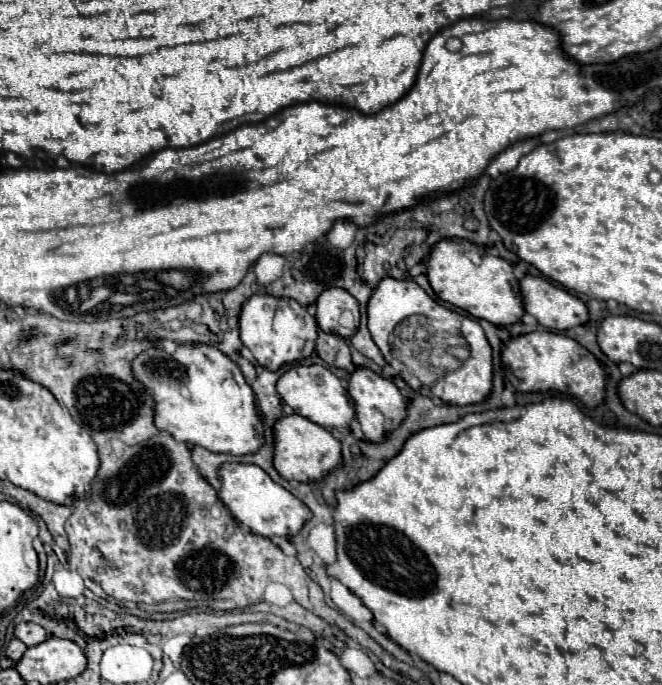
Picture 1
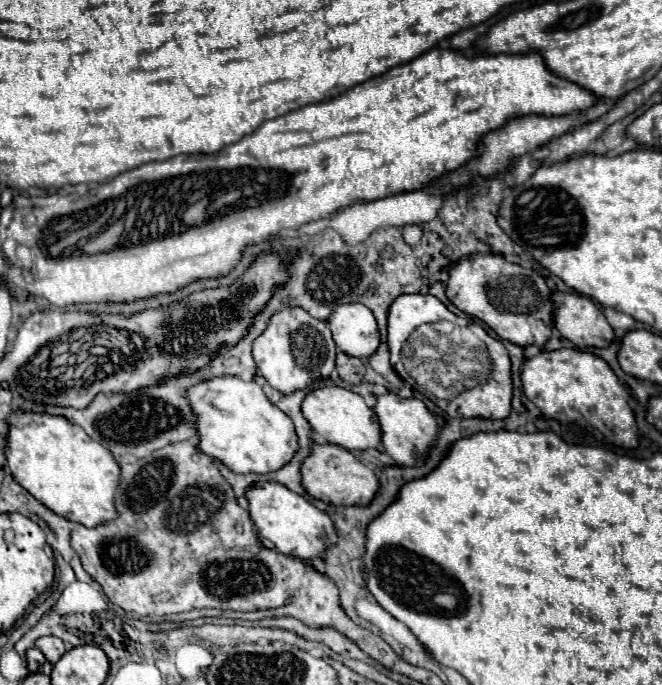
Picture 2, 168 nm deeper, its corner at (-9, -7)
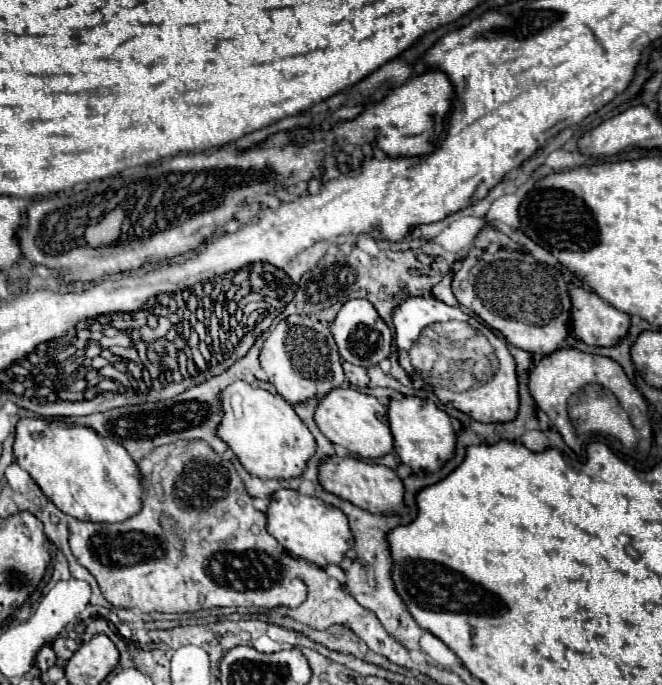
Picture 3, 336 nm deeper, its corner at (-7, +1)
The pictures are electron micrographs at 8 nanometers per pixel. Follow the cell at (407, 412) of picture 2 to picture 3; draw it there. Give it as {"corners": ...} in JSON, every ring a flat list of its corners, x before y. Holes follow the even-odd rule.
{"corners":[[402,397,388,403,388,421,394,437,396,455,414,473,436,473,446,461,452,459,456,449,456,433,446,411,438,409,432,401,420,397]]}

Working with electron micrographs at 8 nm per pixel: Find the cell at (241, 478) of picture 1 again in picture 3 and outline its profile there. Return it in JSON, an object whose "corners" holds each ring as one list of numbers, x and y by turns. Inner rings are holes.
{"corners":[[280,489,272,495,268,509,268,533,284,545,296,557,314,563,318,567,340,565,348,551,354,547,354,535,350,533,350,525,346,515,334,507,324,503,322,499,302,495,292,489]]}

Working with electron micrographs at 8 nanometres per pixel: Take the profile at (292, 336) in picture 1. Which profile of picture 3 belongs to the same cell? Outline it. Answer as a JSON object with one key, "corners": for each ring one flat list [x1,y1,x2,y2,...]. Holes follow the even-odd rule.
{"corners":[[290,315,288,319,274,325,270,337,260,351,260,365,268,375,280,397,290,405,306,403,306,399,322,399,334,387,346,385,346,375,340,363,338,347,328,325,302,315]]}

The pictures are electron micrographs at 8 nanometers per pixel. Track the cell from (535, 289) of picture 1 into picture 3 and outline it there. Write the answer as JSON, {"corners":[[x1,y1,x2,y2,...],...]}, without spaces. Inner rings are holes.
{"corners":[[574,287,570,297,572,327,580,341,586,345,614,347,628,337,630,315,618,311,586,287]]}

